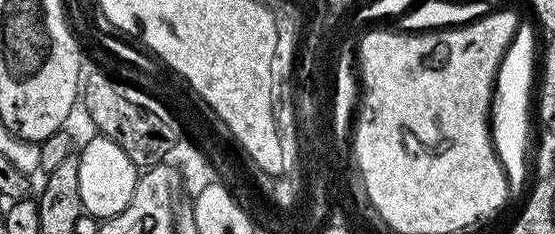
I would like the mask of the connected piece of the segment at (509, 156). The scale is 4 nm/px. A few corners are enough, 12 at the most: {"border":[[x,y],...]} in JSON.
{"border":[[517,21],[498,66],[492,145],[513,191],[530,170],[536,34]]}

